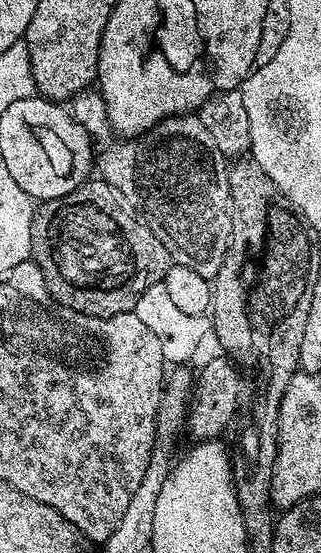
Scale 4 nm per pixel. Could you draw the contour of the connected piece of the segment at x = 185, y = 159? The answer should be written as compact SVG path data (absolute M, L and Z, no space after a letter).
M179 115L177 117L168 117L161 121L159 125L155 125L149 135L135 137L133 139L114 139L106 150L99 152L96 157L96 169L101 180L107 181L112 187L116 187L116 191L120 191L120 195L124 195L124 199L128 199L128 203L132 203L132 207L138 212L139 217L145 221L146 226L156 235L156 239L166 241L174 237L174 245L172 241L172 261L175 266L183 269L191 269L196 271L196 275L200 275L204 280L213 282L214 276L220 271L220 263L224 263L224 255L228 251L228 243L232 235L232 199L230 198L230 188L228 187L228 159L220 151L220 147L216 147L216 139L212 139L212 135L208 135L208 127L204 127L204 123L200 123L200 119L196 115Z

